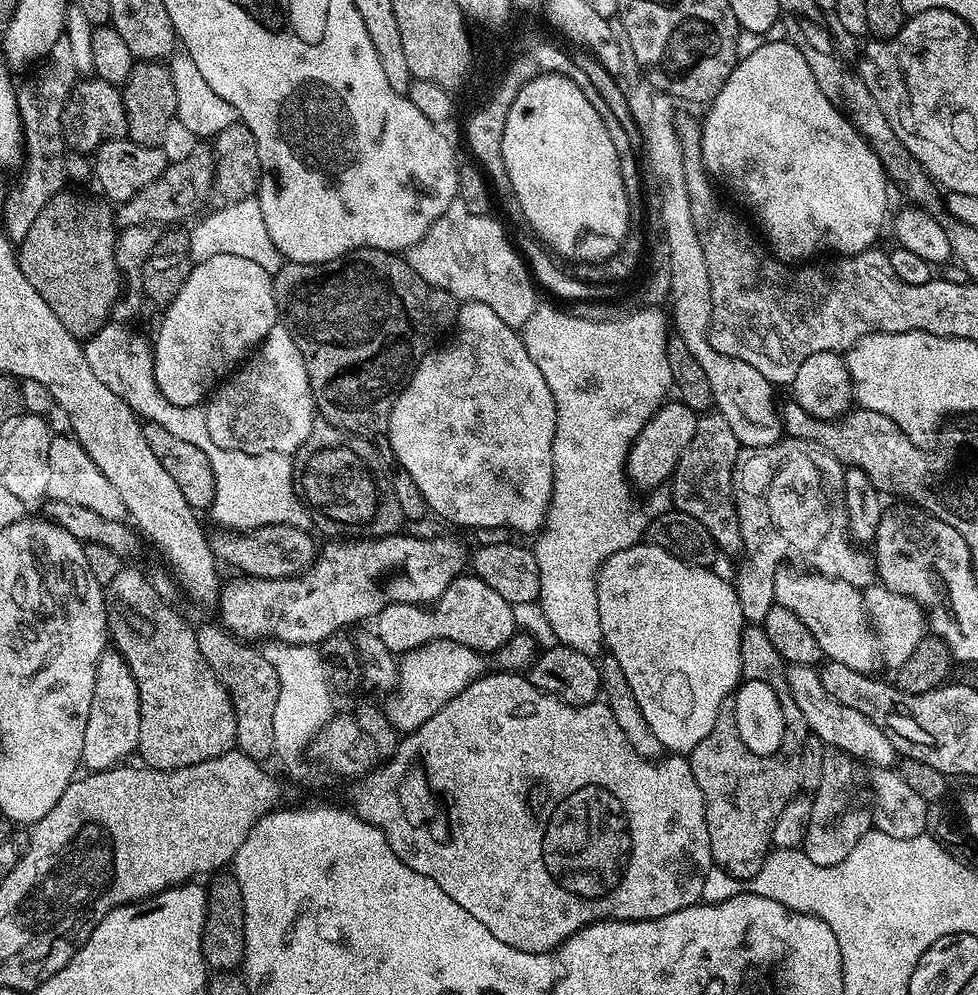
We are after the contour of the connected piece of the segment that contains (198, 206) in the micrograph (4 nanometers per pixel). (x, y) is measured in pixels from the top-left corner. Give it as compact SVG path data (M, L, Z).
M207 143L197 144L200 145L193 152L186 153L181 160L173 159L169 163L168 169L158 178L154 178L154 182L150 182L150 186L138 190L138 194L134 194L134 198L130 198L115 211L116 222L120 228L129 228L139 224L145 226L160 226L160 223L176 224L179 220L188 219L191 221L209 207L209 205L207 206L208 200L210 204L213 199L216 153L209 145L208 148L204 145Z

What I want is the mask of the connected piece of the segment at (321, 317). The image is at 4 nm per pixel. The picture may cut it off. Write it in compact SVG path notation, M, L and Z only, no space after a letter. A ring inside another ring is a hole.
M356 248L347 258L338 260L327 260L325 264L294 264L291 262L281 263L280 269L272 276L272 289L276 299L276 315L279 323L284 325L286 330L294 338L302 358L306 362L306 374L312 387L312 399L317 413L322 415L323 423L332 424L343 432L349 432L360 436L375 444L377 449L388 448L388 423L394 402L407 388L412 381L416 368L424 361L427 352L433 351L441 343L444 335L447 337L454 328L454 313L458 307L456 297L451 296L446 290L438 286L430 286L430 282L423 280L417 272L410 267L403 255L377 248Z

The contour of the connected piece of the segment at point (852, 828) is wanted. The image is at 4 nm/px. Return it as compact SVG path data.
M828 750L825 753L820 785L816 788L816 797L808 812L808 829L804 832L802 850L810 862L818 862L818 866L834 866L848 857L860 839L873 831L874 825L869 793L860 789L866 784L865 769L845 752Z

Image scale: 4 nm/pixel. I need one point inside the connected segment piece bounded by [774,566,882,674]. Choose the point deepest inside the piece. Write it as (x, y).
(832, 610)

